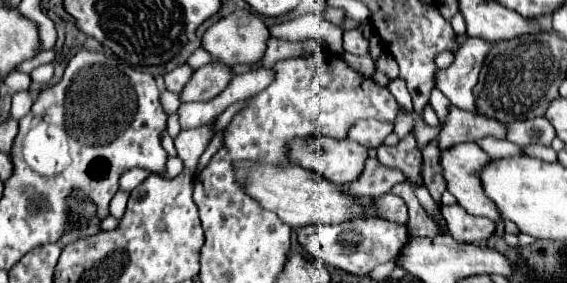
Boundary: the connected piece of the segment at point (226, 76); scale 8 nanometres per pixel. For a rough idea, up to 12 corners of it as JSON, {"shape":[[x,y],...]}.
{"shape":[[214,60],[182,88],[182,102],[216,98],[234,78]]}

